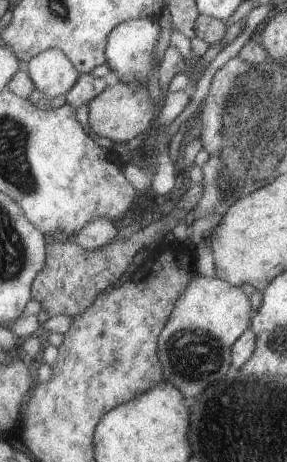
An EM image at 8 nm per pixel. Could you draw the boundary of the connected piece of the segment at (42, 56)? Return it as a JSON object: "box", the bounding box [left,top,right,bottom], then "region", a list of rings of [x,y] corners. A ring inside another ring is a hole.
{"box":[24,48,80,98],"region":[[[57,48],[40,51],[24,65],[35,88],[50,98],[65,95],[78,82],[80,73]]]}

